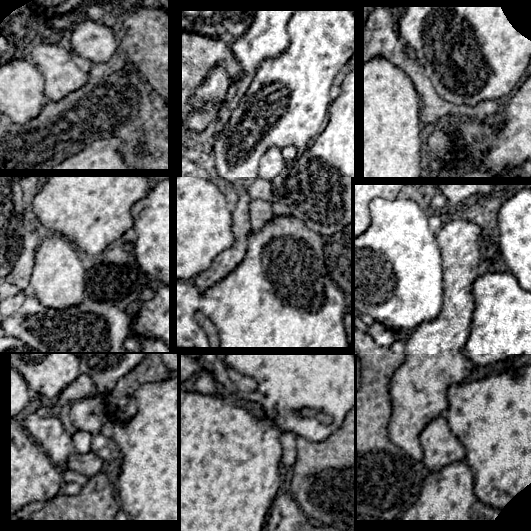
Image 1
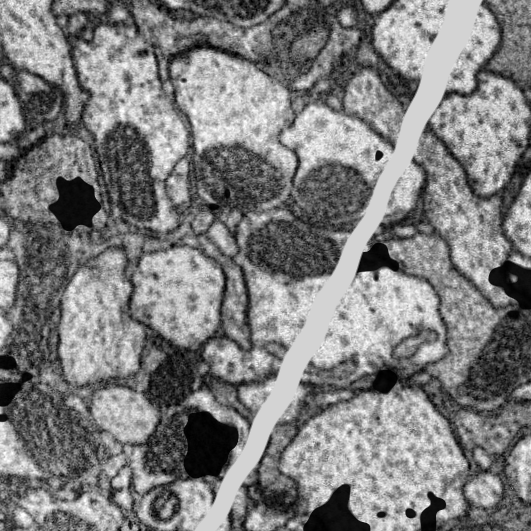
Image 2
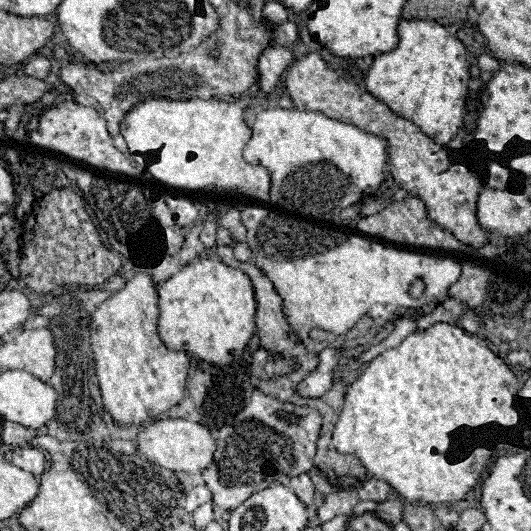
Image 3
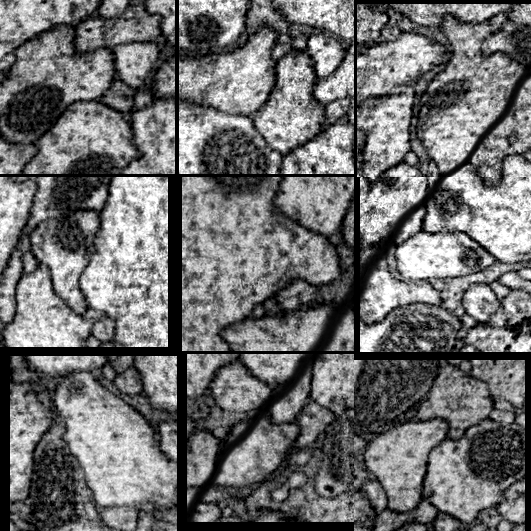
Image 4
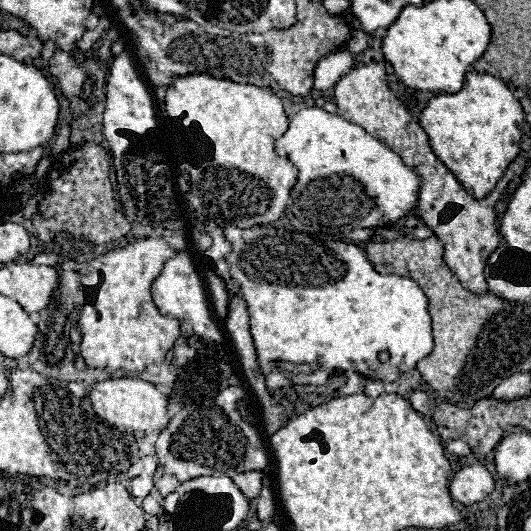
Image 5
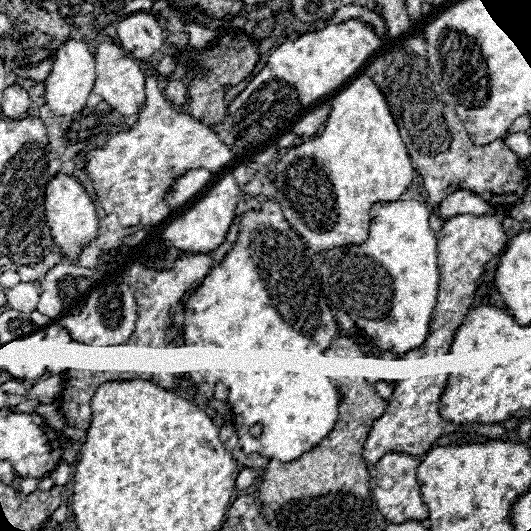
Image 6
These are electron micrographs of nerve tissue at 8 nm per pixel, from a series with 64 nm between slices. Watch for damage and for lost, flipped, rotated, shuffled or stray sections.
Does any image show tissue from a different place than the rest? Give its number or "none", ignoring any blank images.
4

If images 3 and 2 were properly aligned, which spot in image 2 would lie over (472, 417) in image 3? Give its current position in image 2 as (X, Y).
(418, 488)

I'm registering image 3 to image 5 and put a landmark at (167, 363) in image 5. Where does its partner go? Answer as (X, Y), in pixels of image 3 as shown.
(188, 393)

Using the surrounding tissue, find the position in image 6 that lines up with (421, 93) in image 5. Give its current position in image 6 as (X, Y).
(496, 291)

